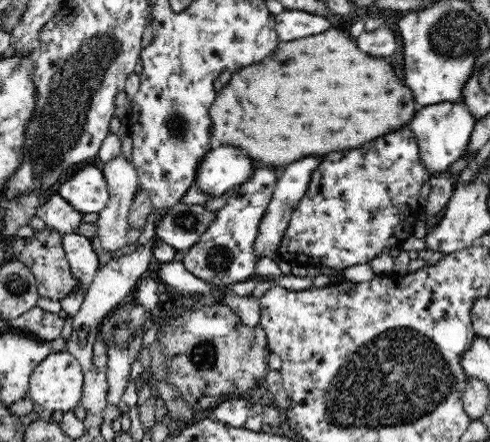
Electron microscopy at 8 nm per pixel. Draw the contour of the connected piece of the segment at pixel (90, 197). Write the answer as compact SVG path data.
M93 166L76 171L68 181L60 183L57 193L82 214L100 213L110 201L103 170Z

